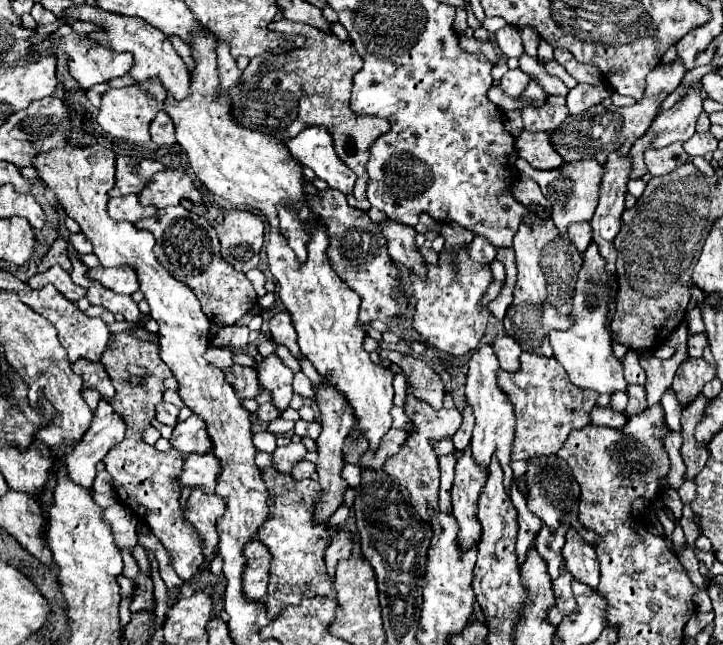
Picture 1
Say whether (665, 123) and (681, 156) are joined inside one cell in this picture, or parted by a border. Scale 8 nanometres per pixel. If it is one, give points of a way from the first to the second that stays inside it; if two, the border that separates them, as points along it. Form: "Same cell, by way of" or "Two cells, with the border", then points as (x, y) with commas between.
Two cells, with the border (646, 171), (644, 166), (644, 154), (648, 150), (650, 150), (650, 148), (662, 149), (678, 141), (684, 142)

